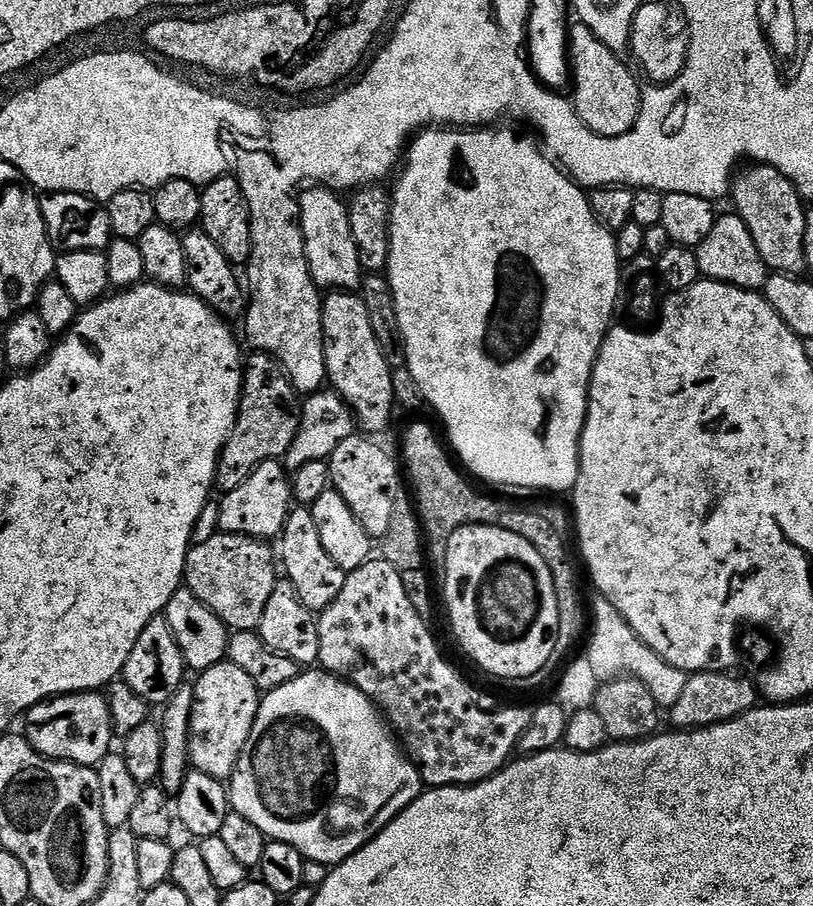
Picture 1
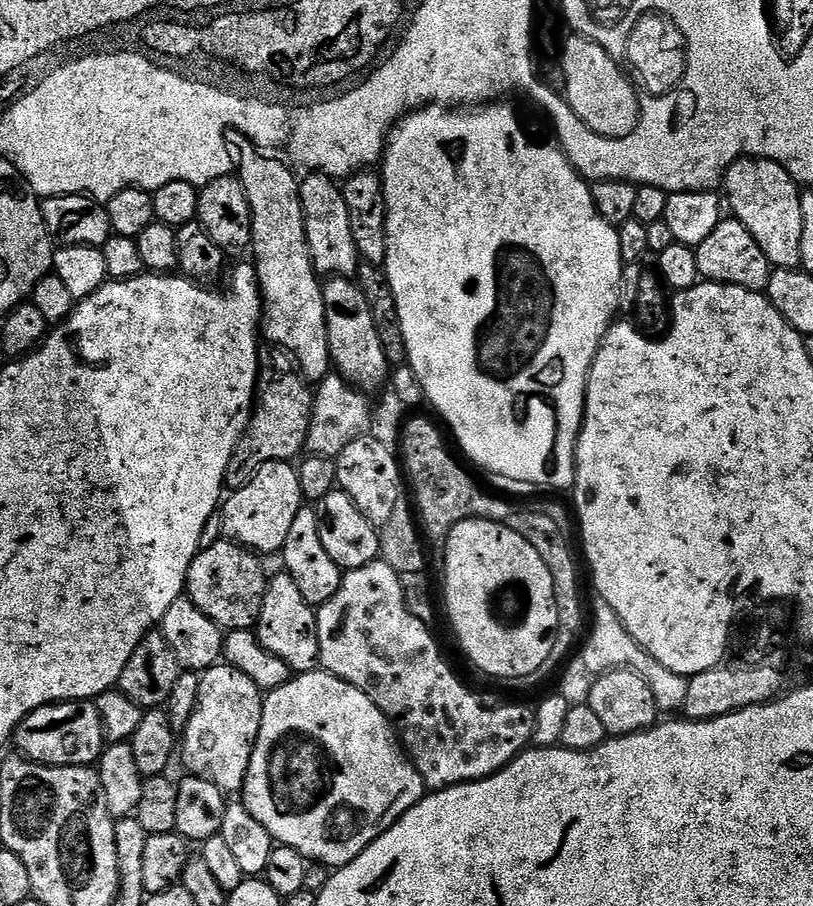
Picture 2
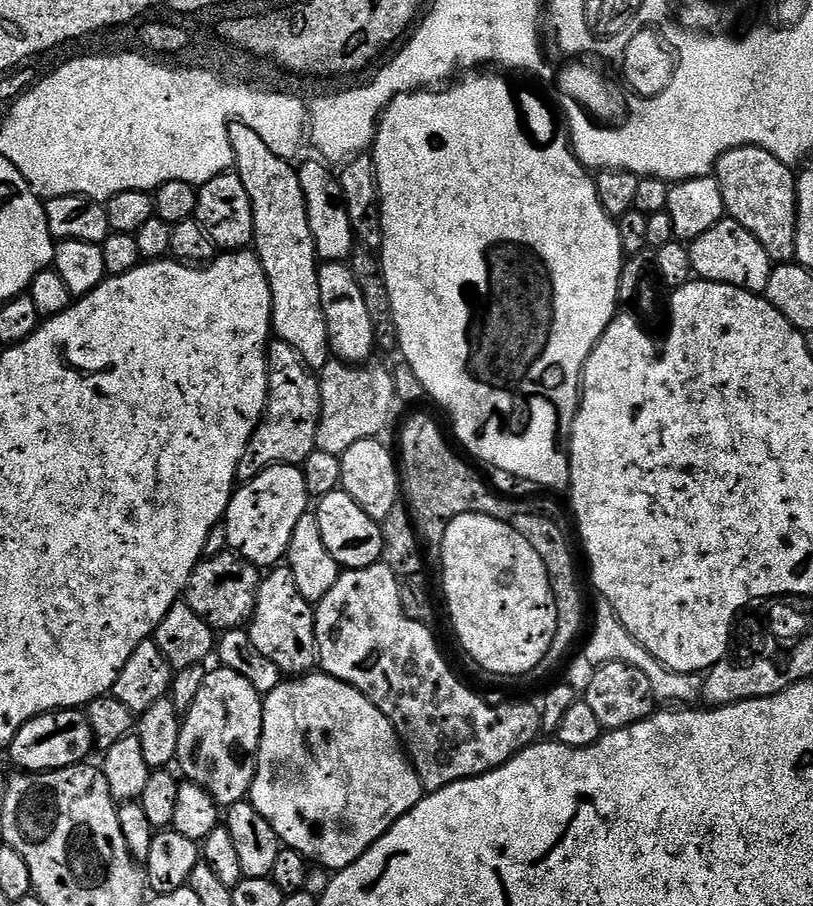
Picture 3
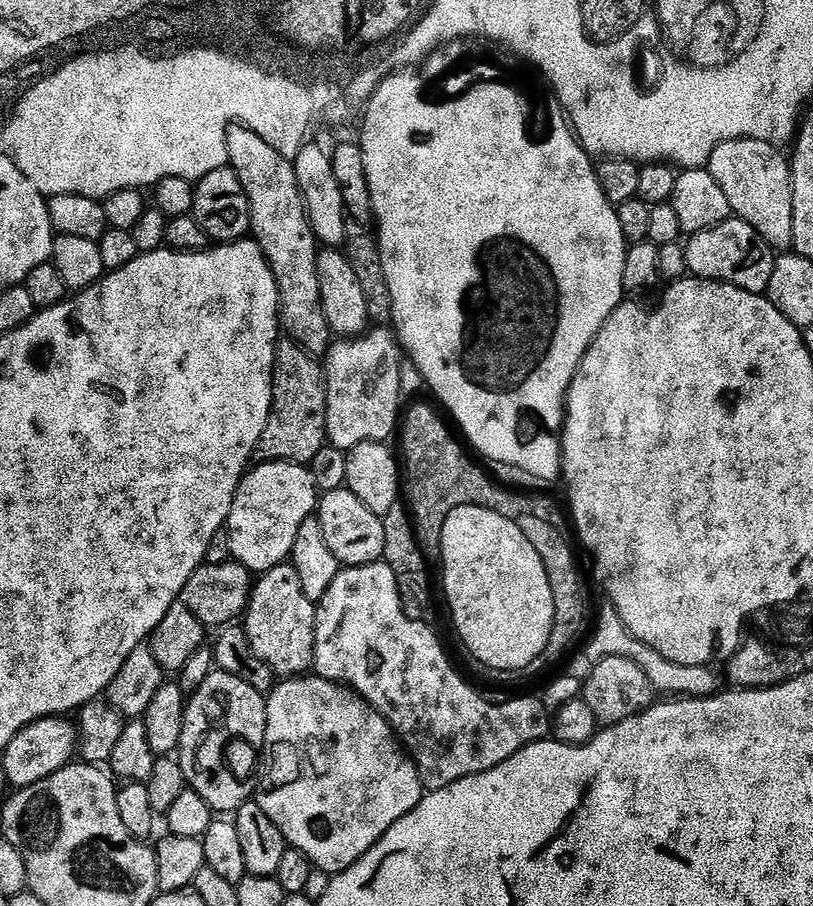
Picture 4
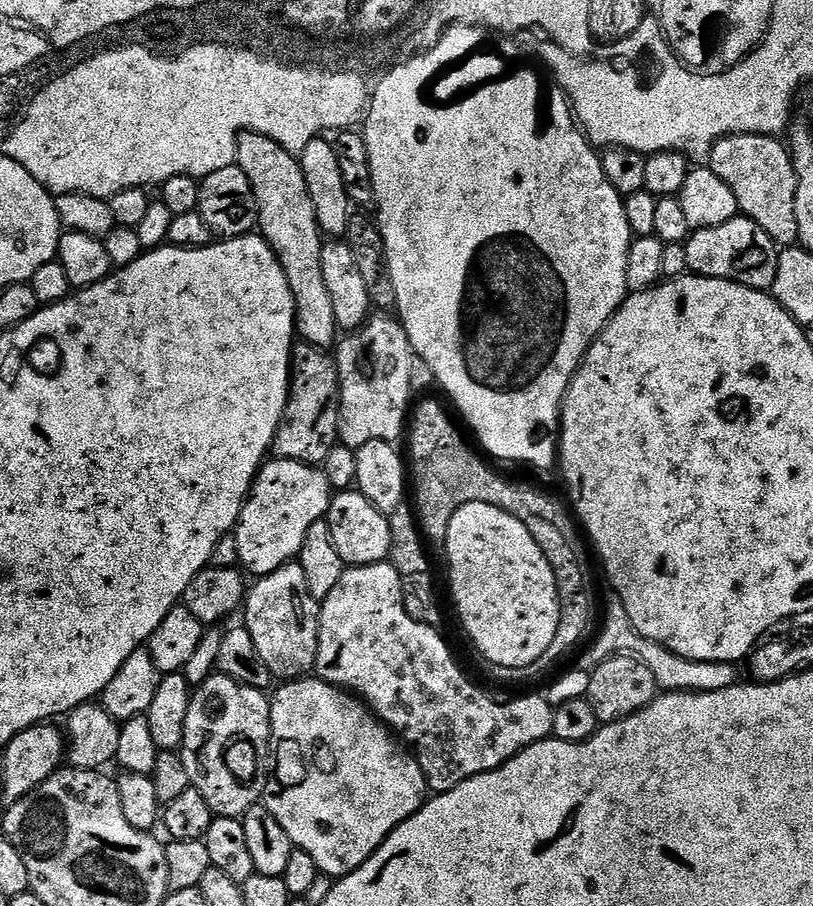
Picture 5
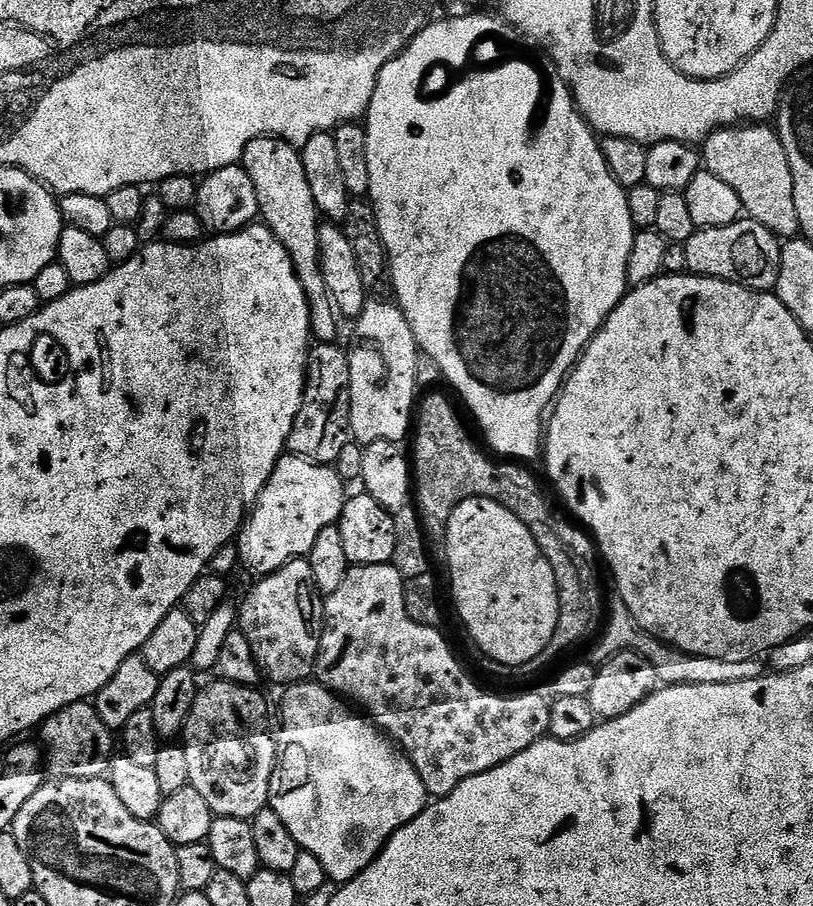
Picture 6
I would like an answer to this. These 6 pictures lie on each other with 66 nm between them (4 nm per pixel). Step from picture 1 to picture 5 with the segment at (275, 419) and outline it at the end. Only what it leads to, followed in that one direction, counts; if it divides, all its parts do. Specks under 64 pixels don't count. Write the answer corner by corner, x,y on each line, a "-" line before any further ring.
297,343
292,349
292,384
284,420
272,442
272,452
282,460
323,465
326,454
337,447
340,434
340,375
335,359
312,344

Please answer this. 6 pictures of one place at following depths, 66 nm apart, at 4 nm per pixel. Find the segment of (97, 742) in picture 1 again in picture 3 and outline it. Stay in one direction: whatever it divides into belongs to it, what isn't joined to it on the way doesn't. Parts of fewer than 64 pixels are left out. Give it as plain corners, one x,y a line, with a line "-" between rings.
66,708
58,712
47,712
35,716
12,740
10,755
20,772
53,772
85,763
94,752
96,736
87,715
83,711

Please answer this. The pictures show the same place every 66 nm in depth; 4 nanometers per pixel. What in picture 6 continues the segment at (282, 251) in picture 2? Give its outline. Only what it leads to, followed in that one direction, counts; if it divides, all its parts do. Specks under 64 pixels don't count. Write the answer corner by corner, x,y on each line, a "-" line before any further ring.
259,136
246,146
242,166
246,174
250,174
250,182
254,182
254,194
258,194
259,219
282,244
286,254
290,254
296,277
308,300
313,337
320,342
335,341
338,313
332,299
328,297
326,278
322,278
318,250
317,236
320,233
322,217
316,209
310,182
306,182
306,170
302,166
298,149
285,140
276,139
275,136

